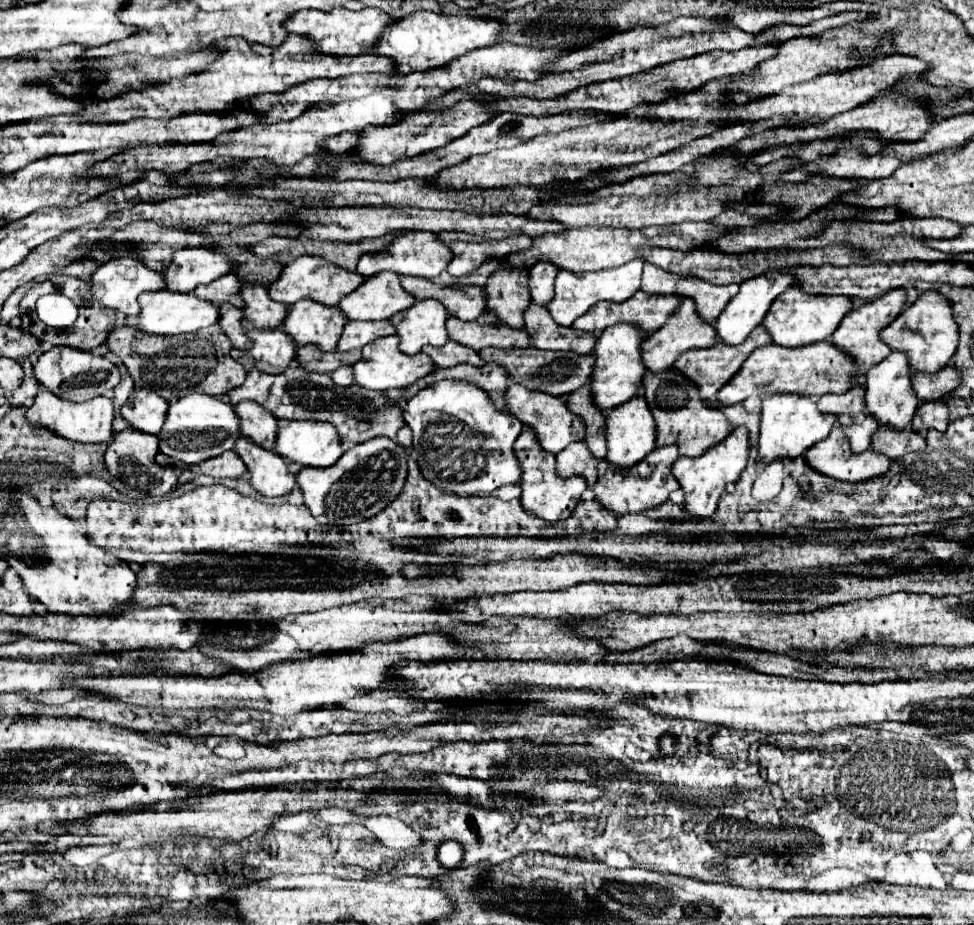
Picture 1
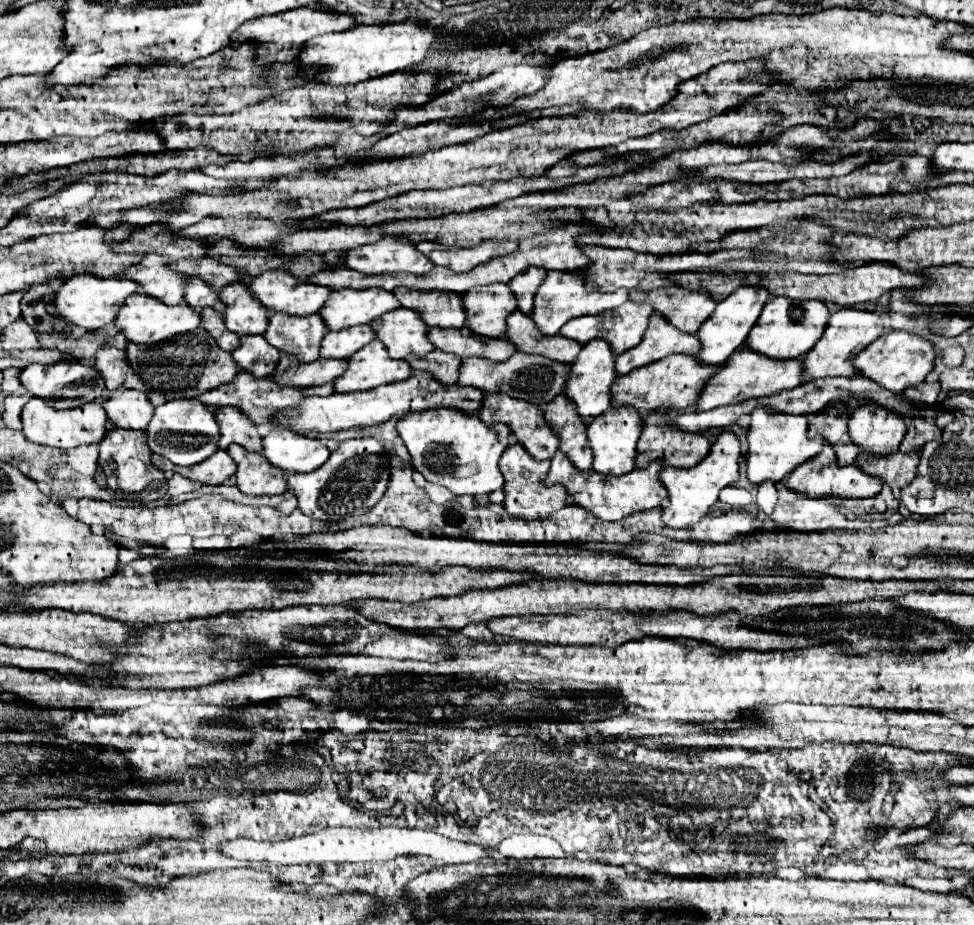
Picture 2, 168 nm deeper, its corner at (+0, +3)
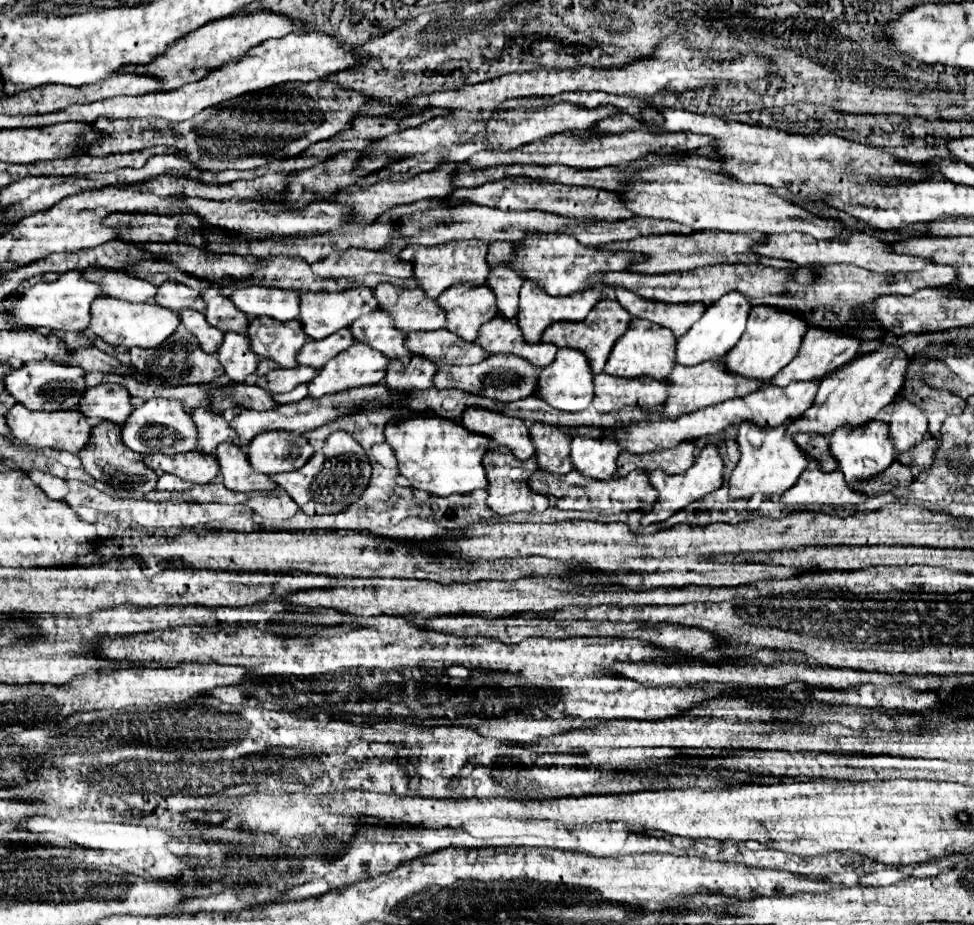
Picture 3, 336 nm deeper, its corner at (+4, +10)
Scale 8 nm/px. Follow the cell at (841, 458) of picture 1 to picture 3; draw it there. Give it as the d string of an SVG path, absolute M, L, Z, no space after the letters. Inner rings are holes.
M810 461L800 475L800 481L788 489L782 497L780 503L784 505L828 505L832 509L842 507L842 505L858 505L864 503L868 497L864 493L852 491L844 475L840 471L824 473L818 465L818 461Z

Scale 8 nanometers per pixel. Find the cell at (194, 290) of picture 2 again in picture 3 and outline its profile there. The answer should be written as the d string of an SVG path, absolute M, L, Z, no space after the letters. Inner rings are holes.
M168 281L168 283L160 285L154 301L160 307L172 309L174 313L178 313L180 309L194 309L194 311L204 311L206 309L198 291L194 291L194 289L190 289L182 283L176 283L176 281Z

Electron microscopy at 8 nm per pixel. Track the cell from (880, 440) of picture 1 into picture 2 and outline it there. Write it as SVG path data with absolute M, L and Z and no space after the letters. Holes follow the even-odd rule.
M892 452L892 456L864 456L856 458L856 464L874 476L880 476L892 490L902 488L908 484L918 466L918 452Z

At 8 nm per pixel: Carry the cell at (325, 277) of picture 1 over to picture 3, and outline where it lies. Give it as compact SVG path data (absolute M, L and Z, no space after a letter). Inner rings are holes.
M244 287L230 295L232 303L246 313L246 317L270 317L276 321L292 321L298 319L300 303L298 291L284 291L274 287Z

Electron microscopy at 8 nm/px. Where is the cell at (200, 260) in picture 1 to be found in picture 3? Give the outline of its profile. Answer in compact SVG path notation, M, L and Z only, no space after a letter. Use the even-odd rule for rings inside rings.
M90 267L84 273L88 273L88 281L96 281L98 285L104 285L102 295L106 297L116 297L132 303L154 303L154 295L158 289L148 281L142 281L122 271L100 269L100 267Z

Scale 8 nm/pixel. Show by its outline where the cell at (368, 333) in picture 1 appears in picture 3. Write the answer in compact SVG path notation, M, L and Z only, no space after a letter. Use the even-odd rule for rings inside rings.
M340 329L332 333L332 337L326 337L324 341L306 341L304 349L296 355L298 365L320 369L320 365L326 365L332 357L342 353L354 343L350 329Z

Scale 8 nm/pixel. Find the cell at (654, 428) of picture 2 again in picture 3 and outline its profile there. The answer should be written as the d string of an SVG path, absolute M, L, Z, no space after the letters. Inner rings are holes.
M680 443L674 449L658 449L644 455L622 453L616 461L616 467L618 467L616 477L626 477L634 469L640 469L644 473L652 473L660 469L668 475L678 475L692 467L696 453L698 453L698 447L694 443Z

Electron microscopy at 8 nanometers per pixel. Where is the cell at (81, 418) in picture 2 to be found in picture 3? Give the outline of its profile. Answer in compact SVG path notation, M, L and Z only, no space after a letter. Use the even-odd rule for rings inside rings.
M16 403L8 415L6 415L6 425L10 429L8 439L14 445L26 447L28 451L38 451L38 449L56 449L56 451L72 451L78 453L90 439L90 431L92 425L88 423L88 419L76 411L30 411L24 405Z

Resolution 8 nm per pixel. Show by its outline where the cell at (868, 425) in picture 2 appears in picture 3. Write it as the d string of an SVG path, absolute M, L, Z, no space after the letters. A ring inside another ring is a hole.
M870 421L868 425L862 425L852 431L838 429L836 433L832 433L828 437L828 449L830 449L832 457L836 457L838 471L844 473L844 479L848 483L852 479L856 479L856 481L872 479L872 477L880 475L884 469L888 469L888 465L892 465L892 461L894 461L894 447L892 447L892 439L888 435L888 425L884 425L880 421Z

